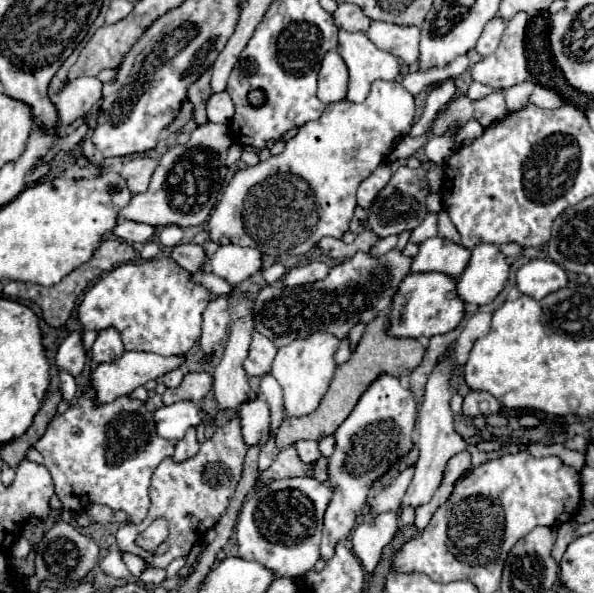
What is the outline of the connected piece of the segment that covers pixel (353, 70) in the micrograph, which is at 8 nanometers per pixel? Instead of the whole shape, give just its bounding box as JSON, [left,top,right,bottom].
[337,29,399,103]

